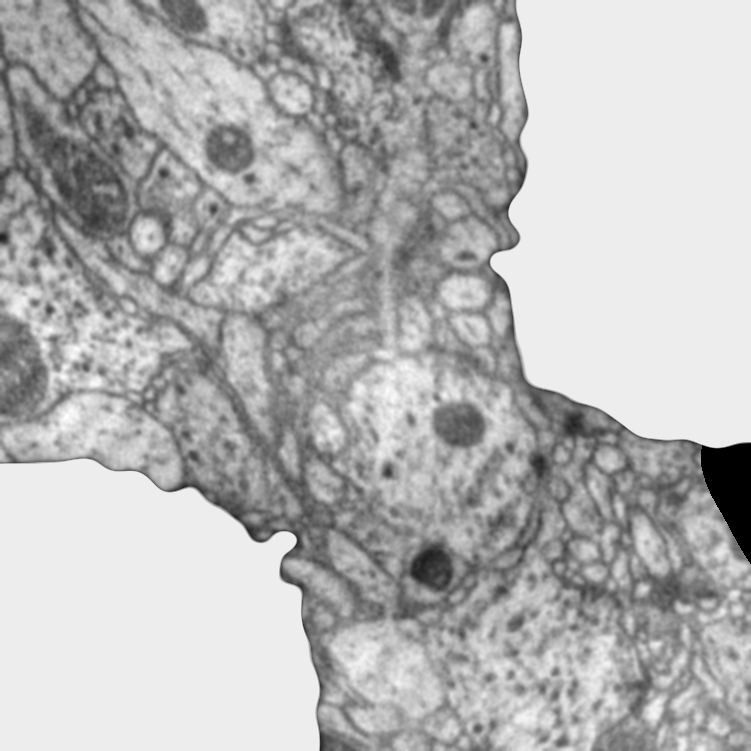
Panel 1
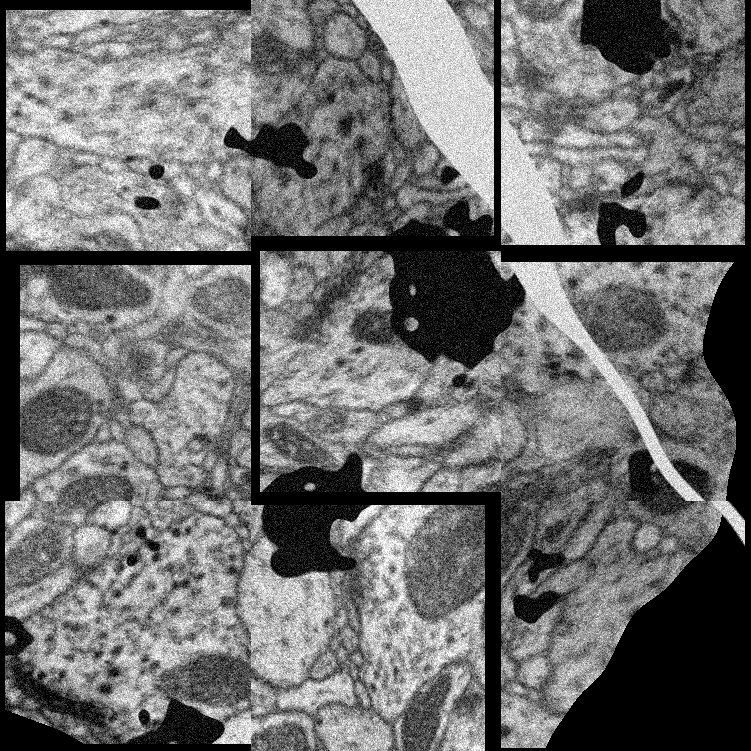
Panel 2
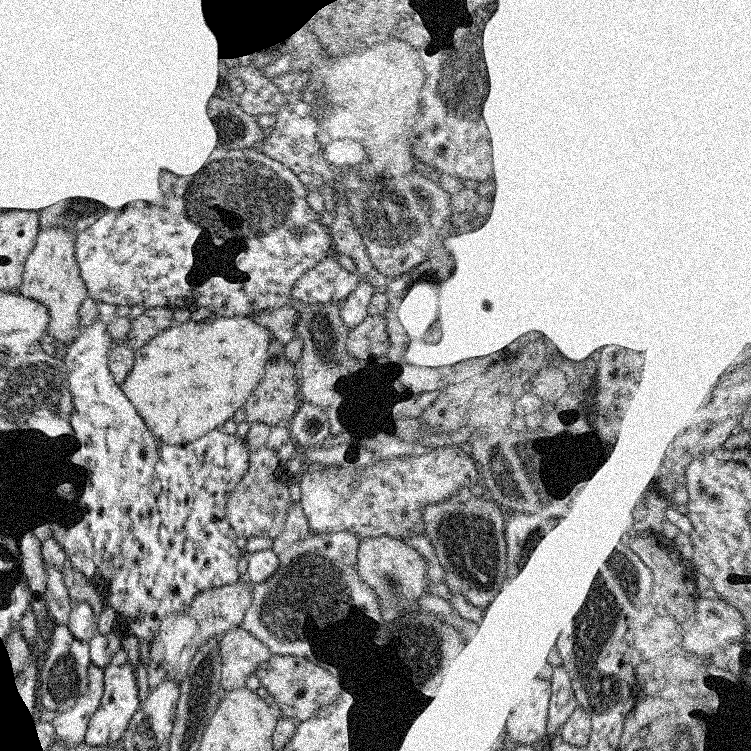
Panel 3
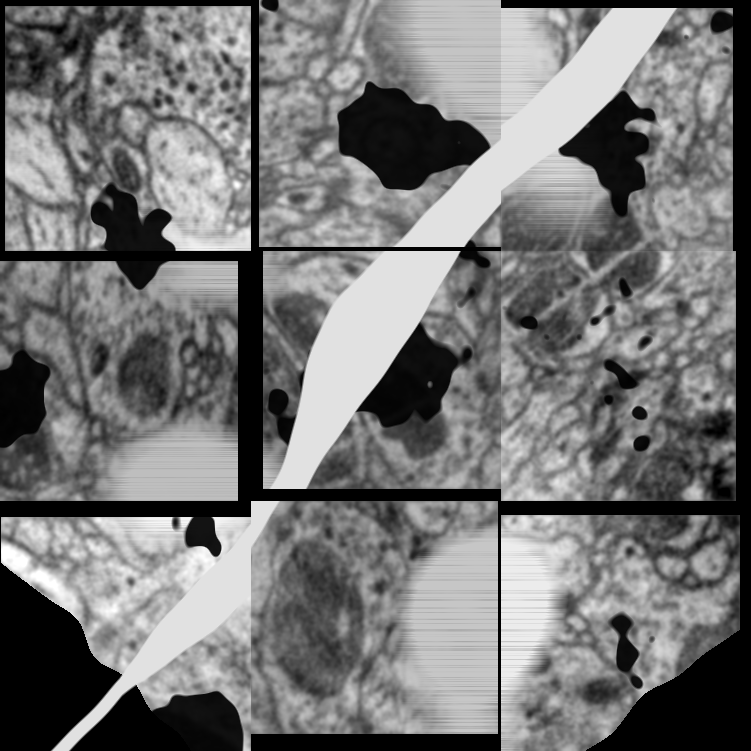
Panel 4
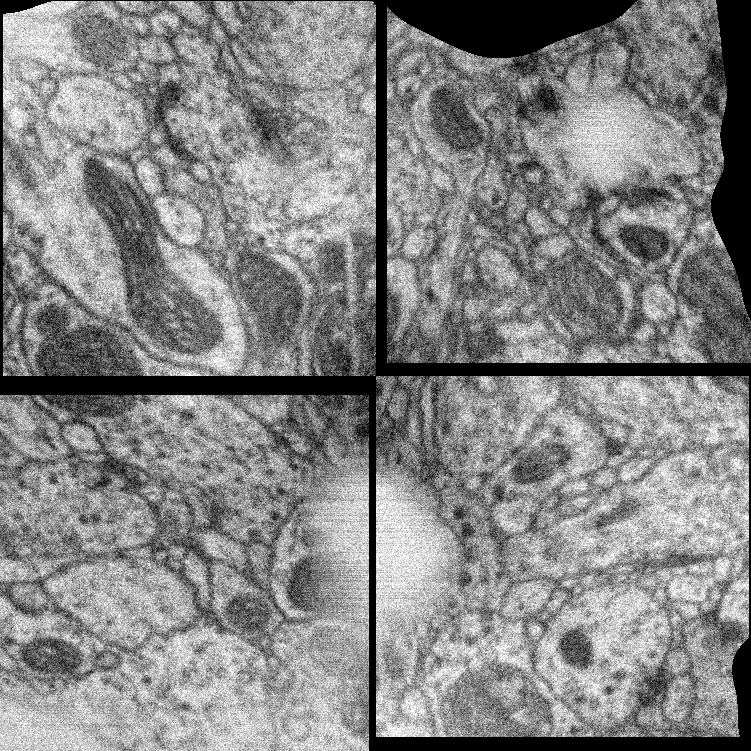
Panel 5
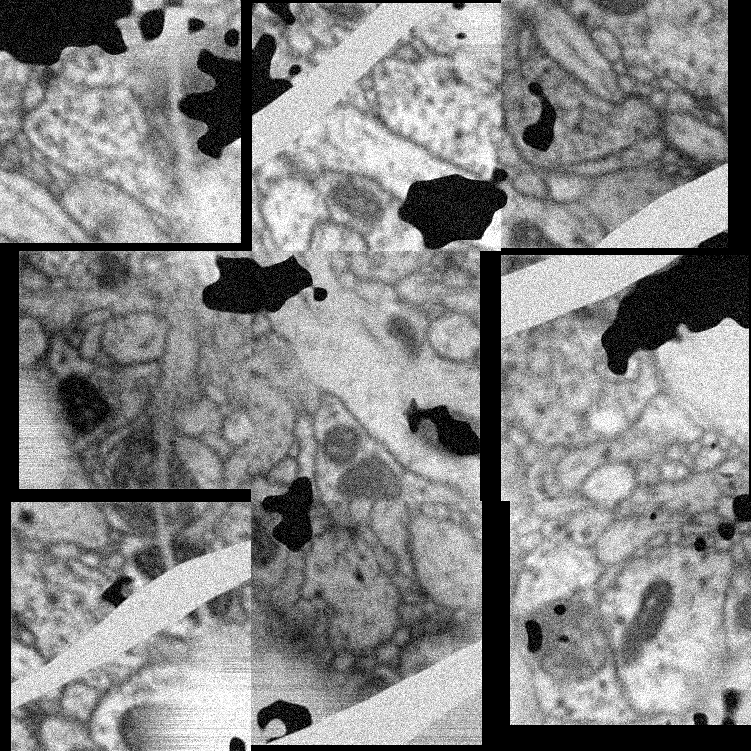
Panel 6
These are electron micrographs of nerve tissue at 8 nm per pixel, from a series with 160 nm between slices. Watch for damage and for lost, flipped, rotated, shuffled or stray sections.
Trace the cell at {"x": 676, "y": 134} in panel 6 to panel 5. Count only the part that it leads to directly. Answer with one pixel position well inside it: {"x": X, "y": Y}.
{"x": 216, "y": 546}

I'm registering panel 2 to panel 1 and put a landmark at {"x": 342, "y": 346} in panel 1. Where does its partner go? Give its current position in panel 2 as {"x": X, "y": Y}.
{"x": 273, "y": 373}

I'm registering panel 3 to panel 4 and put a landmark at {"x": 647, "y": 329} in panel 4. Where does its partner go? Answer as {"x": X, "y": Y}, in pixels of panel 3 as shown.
{"x": 650, "y": 524}

